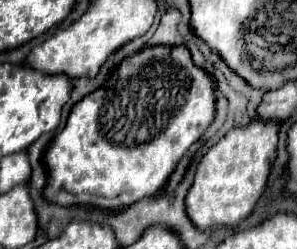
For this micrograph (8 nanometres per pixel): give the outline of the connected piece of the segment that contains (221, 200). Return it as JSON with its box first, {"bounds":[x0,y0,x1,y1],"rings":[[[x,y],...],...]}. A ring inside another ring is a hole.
{"bounds":[185,120,279,230],"rings":[[[259,120],[245,128],[233,128],[201,158],[193,186],[185,198],[187,214],[199,230],[213,226],[235,226],[253,212],[277,158],[277,142],[279,122]]]}

